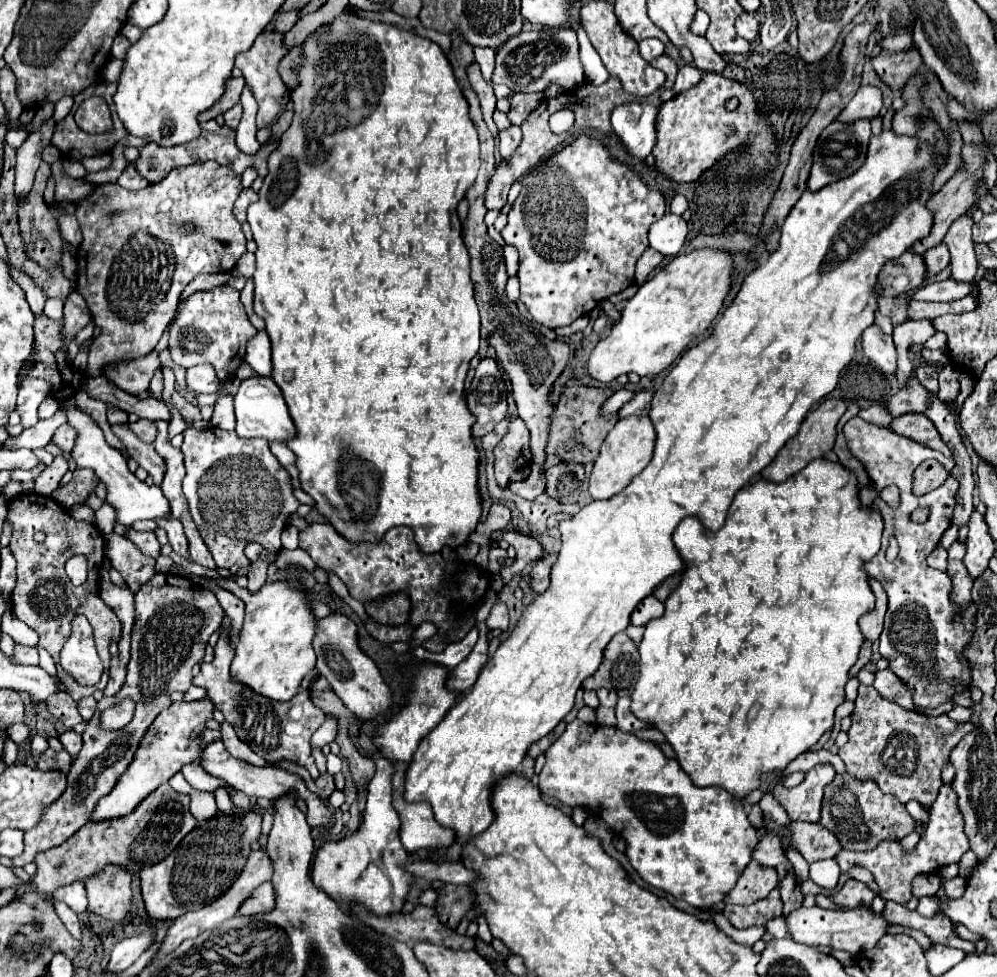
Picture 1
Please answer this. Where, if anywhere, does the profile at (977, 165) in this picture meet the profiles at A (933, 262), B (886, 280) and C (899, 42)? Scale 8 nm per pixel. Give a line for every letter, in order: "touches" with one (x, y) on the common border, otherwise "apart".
A: touches (932, 247)
B: touches (916, 253)
C: apart

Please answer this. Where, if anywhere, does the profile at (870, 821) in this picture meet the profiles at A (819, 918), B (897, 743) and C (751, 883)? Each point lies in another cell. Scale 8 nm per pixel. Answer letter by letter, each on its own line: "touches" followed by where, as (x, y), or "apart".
A: apart
B: touches (877, 785)
C: apart

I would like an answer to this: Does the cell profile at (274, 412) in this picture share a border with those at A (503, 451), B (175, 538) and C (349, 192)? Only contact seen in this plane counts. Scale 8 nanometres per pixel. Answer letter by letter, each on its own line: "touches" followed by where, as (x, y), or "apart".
A: apart
B: apart
C: touches (286, 406)

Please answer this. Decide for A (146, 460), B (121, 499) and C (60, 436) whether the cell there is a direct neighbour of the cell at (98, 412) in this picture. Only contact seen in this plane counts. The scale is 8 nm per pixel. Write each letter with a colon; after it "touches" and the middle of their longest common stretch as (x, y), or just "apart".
A: touches (121, 441)
B: touches (99, 428)
C: apart

